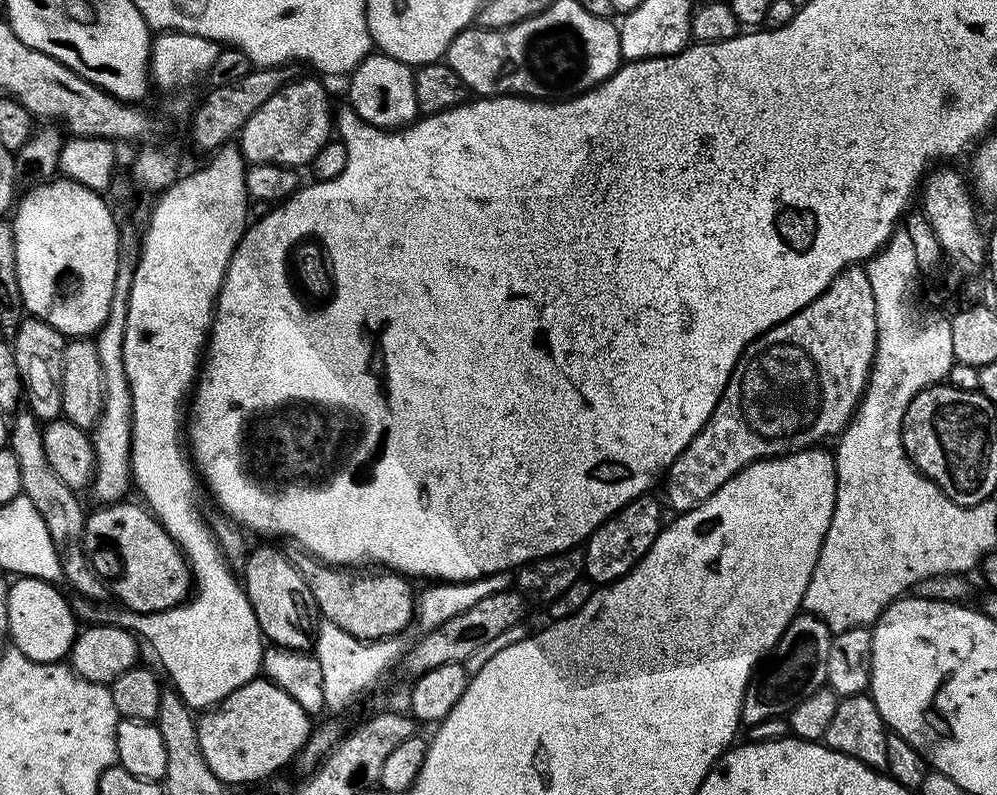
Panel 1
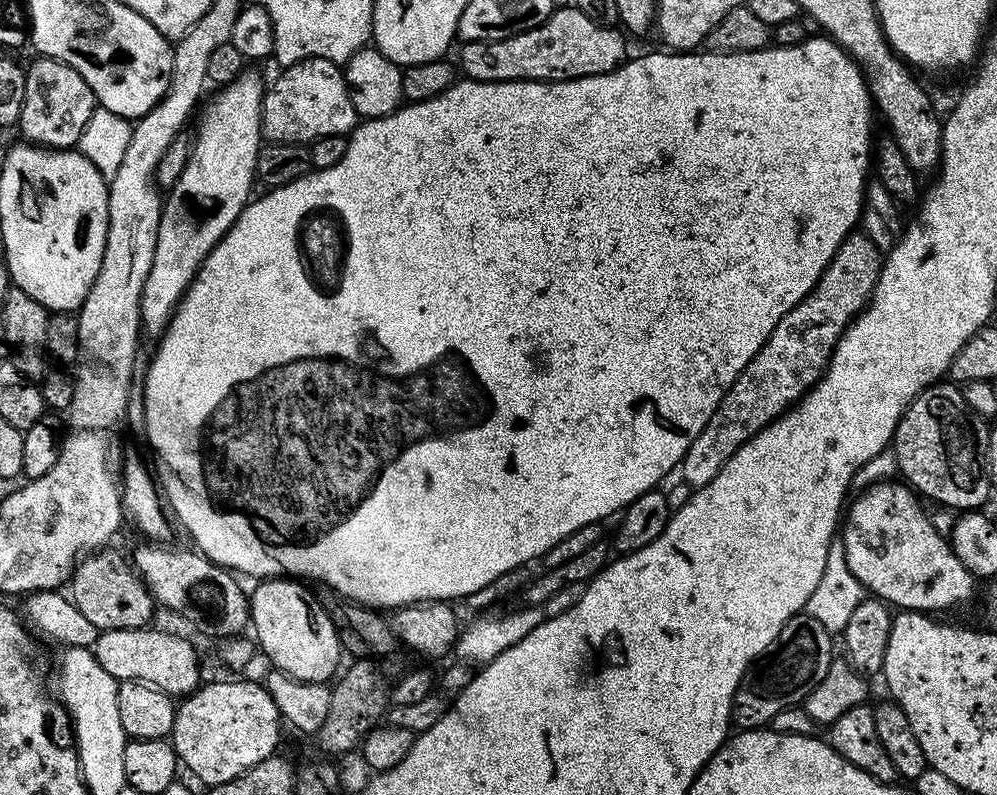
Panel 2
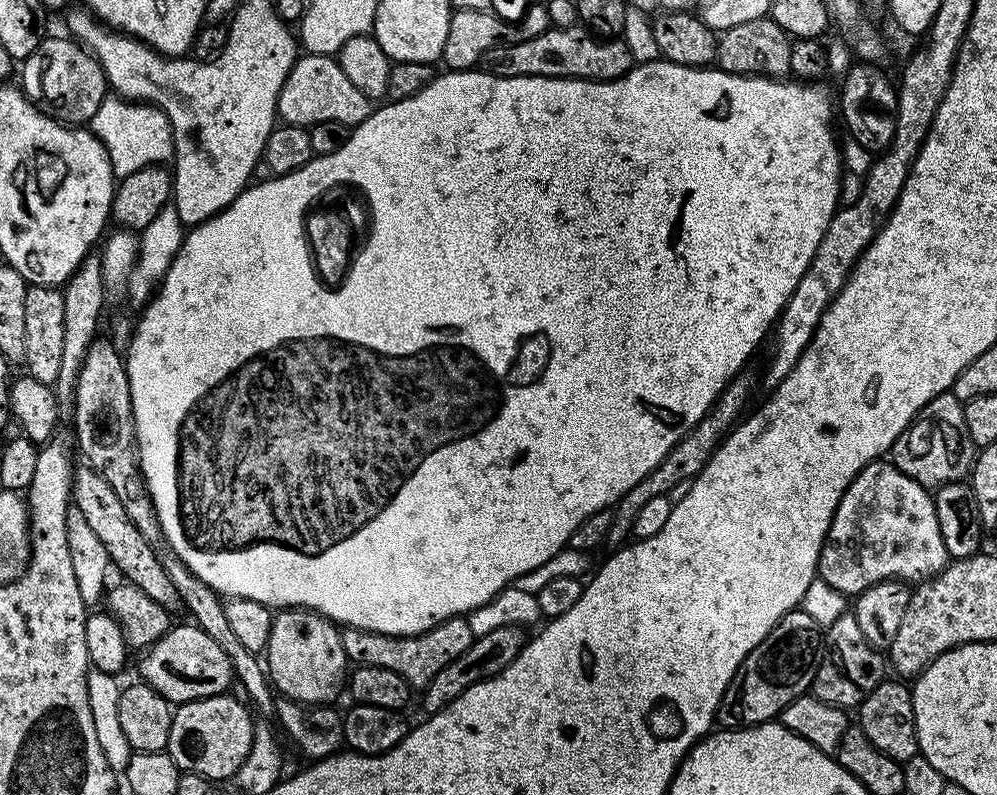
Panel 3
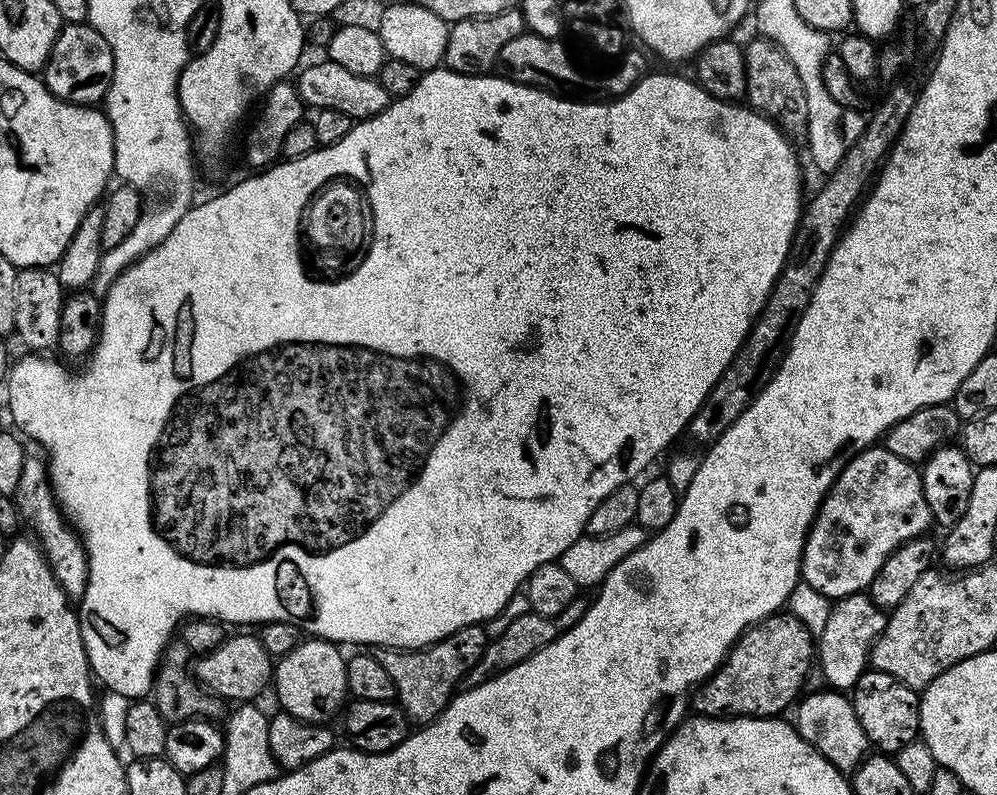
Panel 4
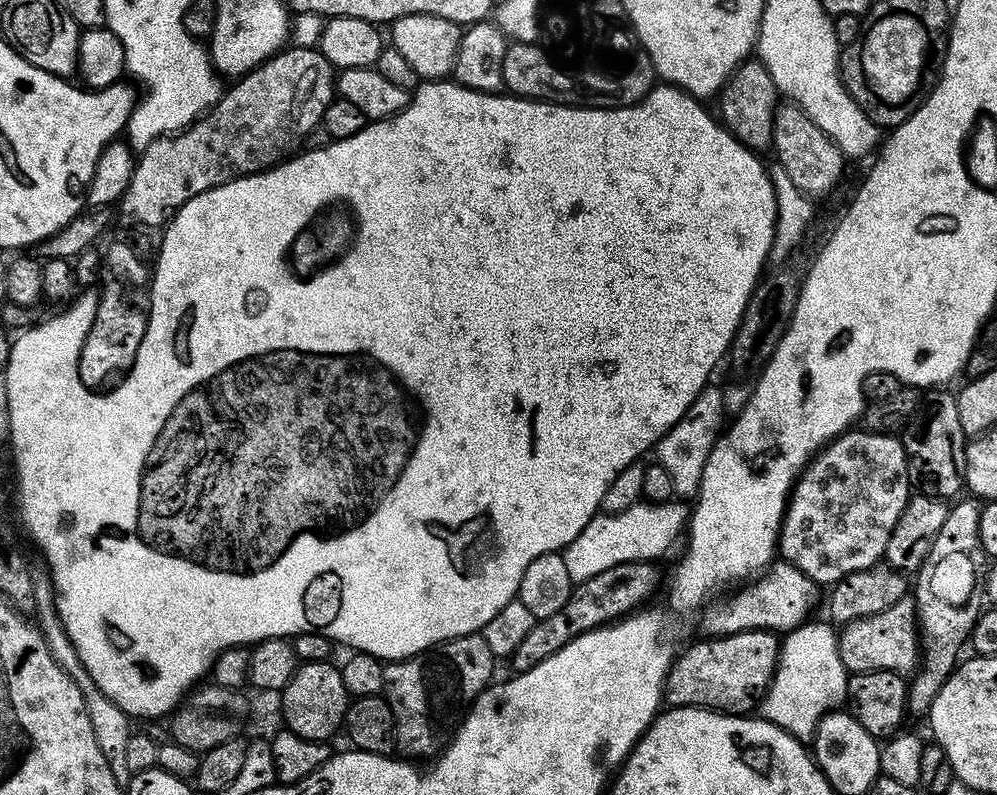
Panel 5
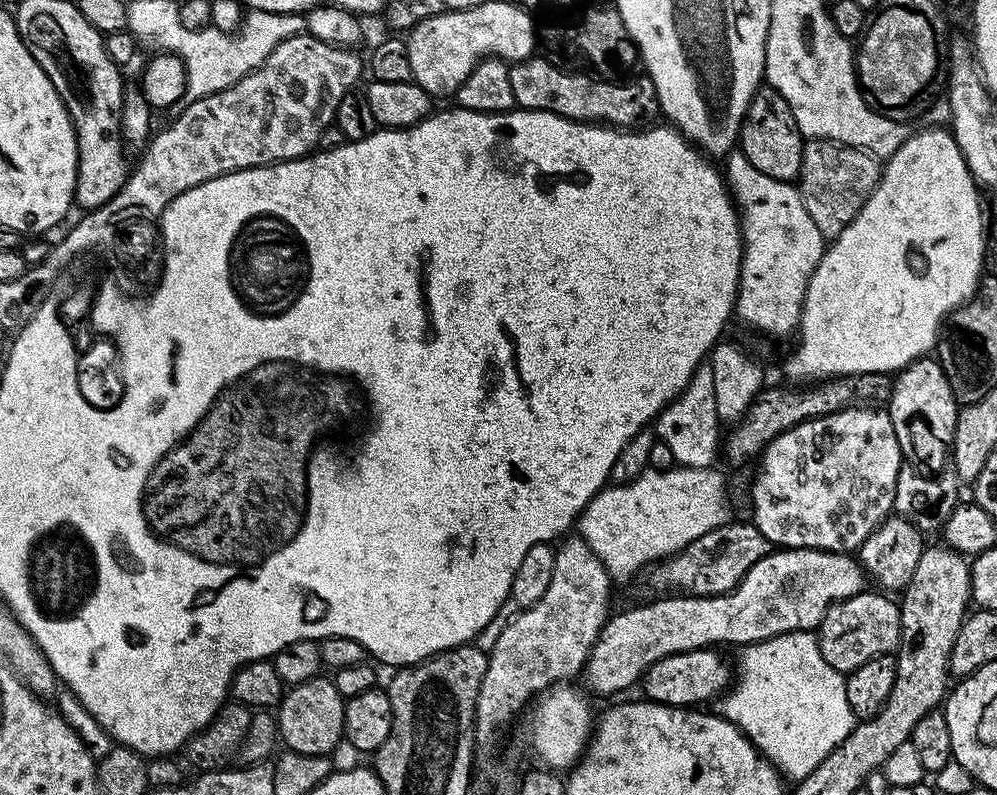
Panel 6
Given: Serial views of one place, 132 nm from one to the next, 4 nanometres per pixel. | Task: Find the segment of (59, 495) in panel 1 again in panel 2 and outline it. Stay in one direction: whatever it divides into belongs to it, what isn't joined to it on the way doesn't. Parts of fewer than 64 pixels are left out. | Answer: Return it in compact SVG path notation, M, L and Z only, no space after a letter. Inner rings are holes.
M93 551L85 555L72 569L70 603L80 611L82 618L86 618L86 622L93 624L100 632L151 625L152 608L154 609L151 592L125 557L124 561L118 553L108 551Z

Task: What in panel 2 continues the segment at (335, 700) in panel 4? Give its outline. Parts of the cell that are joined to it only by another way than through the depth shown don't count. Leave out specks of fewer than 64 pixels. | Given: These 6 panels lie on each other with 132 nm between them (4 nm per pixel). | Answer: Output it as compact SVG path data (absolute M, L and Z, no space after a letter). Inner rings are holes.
M264 578L257 584L250 592L250 628L256 631L255 643L258 648L260 643L271 667L302 682L328 684L341 671L342 649L321 597L296 578Z

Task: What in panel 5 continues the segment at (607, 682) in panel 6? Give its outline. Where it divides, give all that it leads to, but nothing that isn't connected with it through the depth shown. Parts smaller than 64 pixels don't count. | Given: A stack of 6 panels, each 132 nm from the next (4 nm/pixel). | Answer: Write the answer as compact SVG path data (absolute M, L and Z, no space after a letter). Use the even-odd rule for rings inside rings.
M776 562L767 569L766 574L737 587L733 596L713 599L703 609L699 617L700 624L708 631L705 633L709 637L729 636L750 630L787 634L805 623L803 620L811 614L816 604L816 591L818 585L809 576L802 574L802 570L787 562Z

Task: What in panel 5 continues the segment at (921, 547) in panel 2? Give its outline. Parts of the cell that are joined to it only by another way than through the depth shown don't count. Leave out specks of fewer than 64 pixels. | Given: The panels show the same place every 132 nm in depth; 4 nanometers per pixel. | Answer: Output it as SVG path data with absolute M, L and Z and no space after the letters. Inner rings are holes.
M849 430L837 436L831 444L827 444L826 447L820 449L813 456L792 490L792 495L784 513L784 523L780 526L779 555L787 563L794 565L798 570L802 570L802 574L809 576L818 586L824 586L824 584L825 586L834 585L840 580L845 580L850 574L854 574L858 570L866 570L870 566L881 563L884 560L886 542L890 542L890 534L894 534L894 526L898 526L898 518L902 518L904 507L908 504L910 495L910 489L908 489L908 468L910 469L910 461L907 452L904 450L904 441L895 435L883 436L877 432Z

